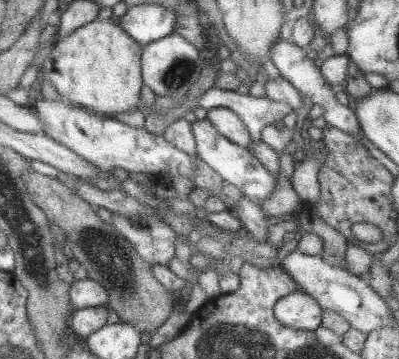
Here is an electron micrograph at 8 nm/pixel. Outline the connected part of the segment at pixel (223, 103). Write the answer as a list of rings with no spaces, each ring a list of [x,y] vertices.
[[[211,87],[197,100],[197,106],[208,110],[216,107],[226,107],[236,113],[248,131],[250,140],[260,141],[261,129],[271,125],[273,121],[282,119],[292,111],[292,107],[280,101],[273,101],[267,96],[253,97],[250,94],[239,94],[234,91]]]

